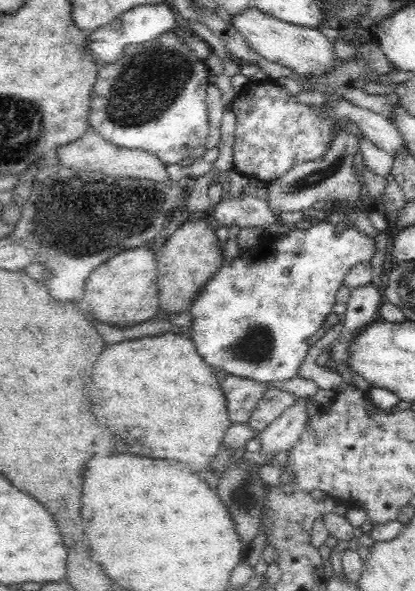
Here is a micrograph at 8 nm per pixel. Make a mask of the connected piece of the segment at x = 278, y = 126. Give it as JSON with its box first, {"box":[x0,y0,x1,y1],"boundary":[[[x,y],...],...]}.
{"box":[230,79,334,183],"boundary":[[[266,79],[266,82],[255,84],[252,82],[247,88],[240,91],[231,101],[230,109],[236,115],[233,165],[247,177],[254,177],[265,183],[278,180],[295,164],[314,162],[318,160],[328,148],[334,122],[331,118],[322,118],[319,112],[327,107],[327,103],[320,106],[305,105],[295,101],[286,89],[283,89],[275,80]]]}

